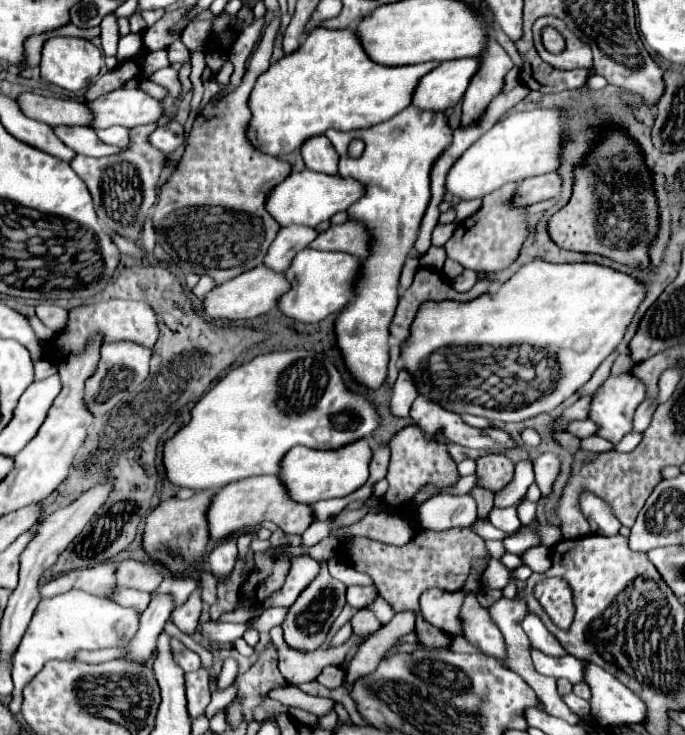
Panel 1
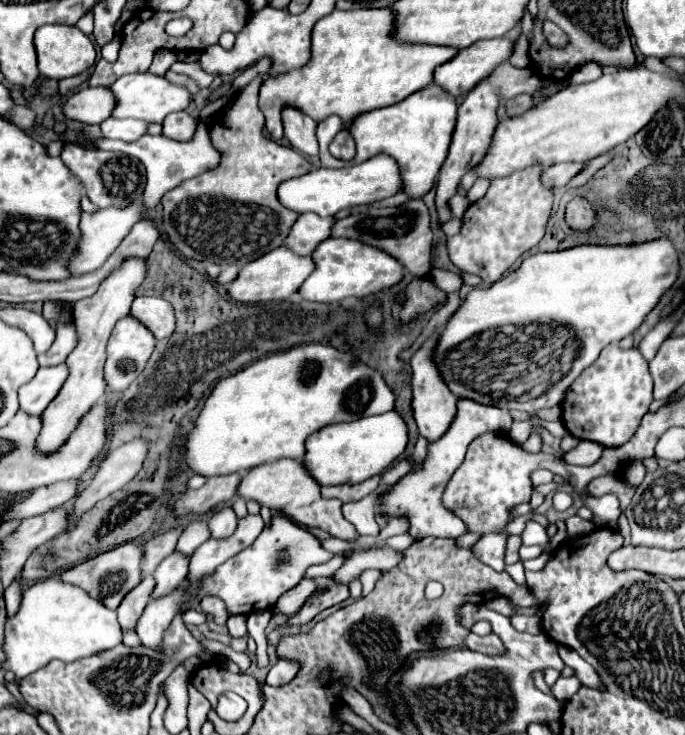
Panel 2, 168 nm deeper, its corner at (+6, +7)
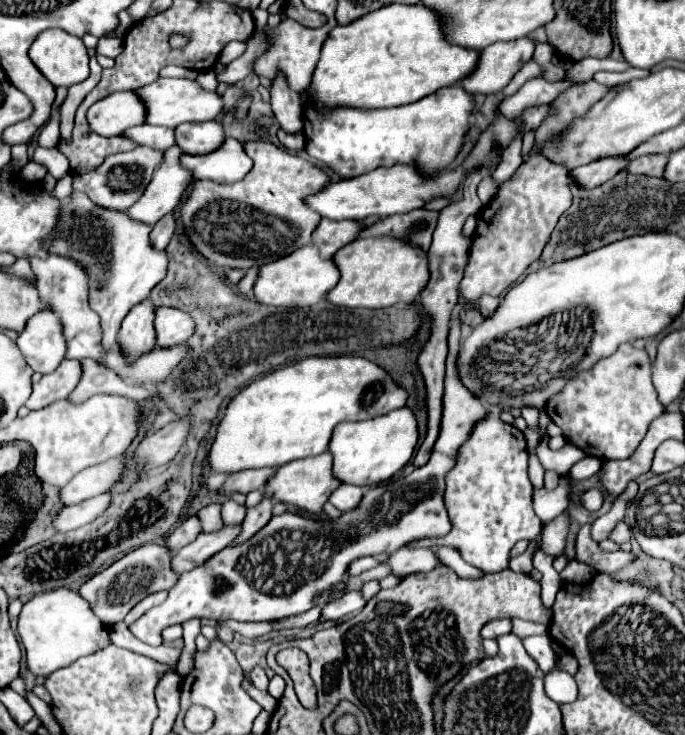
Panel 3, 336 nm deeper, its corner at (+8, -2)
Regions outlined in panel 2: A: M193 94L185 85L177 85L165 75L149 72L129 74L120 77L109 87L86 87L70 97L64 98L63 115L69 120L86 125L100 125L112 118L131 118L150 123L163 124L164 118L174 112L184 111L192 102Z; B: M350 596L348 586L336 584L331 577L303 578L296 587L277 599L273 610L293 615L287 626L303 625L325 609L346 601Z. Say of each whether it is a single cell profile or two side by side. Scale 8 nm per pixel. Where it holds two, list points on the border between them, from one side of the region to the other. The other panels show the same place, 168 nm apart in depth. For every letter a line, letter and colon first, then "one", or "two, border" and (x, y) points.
A: two, border (109, 87), (115, 99), (115, 106), (112, 109), (111, 116)
B: two, border (317, 578), (318, 590), (292, 614)

